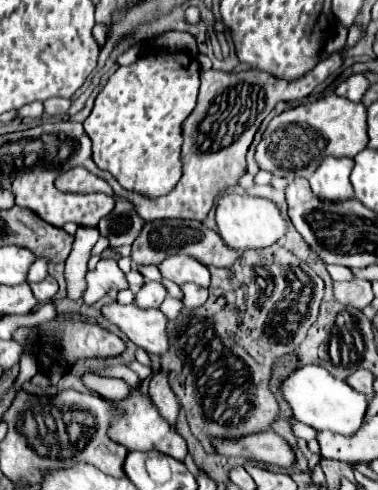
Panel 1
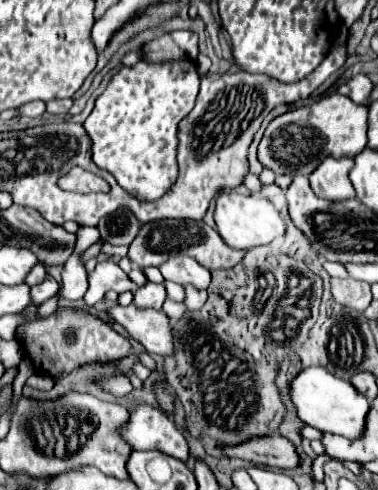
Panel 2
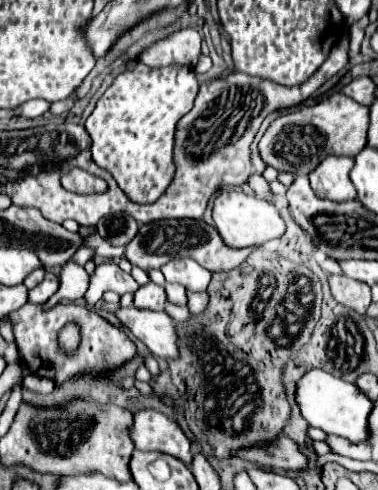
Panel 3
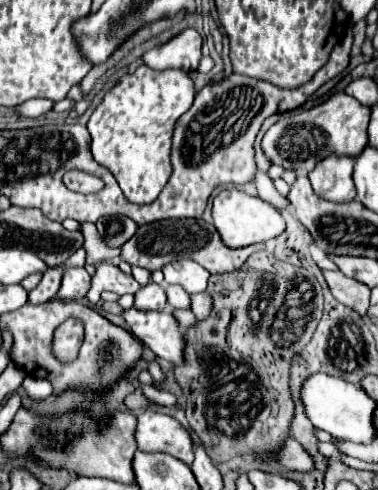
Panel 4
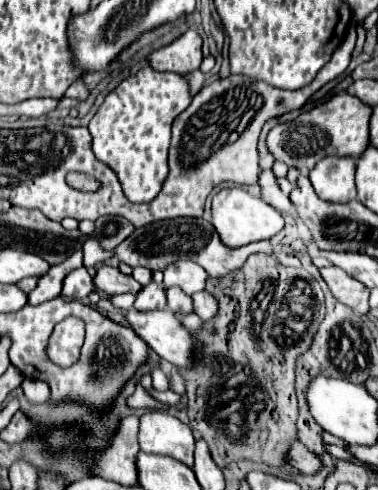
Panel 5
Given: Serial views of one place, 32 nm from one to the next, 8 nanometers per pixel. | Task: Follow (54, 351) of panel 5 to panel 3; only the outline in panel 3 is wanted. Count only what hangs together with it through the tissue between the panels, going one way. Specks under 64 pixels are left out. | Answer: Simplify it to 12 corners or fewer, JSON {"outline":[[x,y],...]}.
{"outline":[[72,324],[60,332],[60,344],[68,352],[76,348],[80,332]]}

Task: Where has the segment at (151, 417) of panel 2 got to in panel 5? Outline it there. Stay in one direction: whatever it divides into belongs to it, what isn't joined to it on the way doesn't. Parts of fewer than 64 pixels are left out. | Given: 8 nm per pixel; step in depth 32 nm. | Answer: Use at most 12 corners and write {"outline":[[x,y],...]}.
{"outline":[[164,412],[140,416],[142,452],[194,464],[192,430]]}

